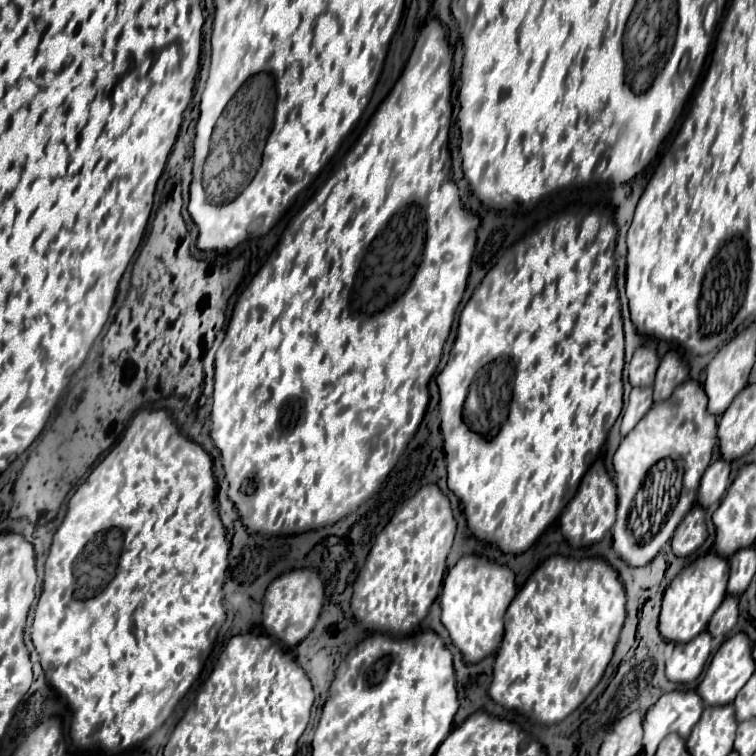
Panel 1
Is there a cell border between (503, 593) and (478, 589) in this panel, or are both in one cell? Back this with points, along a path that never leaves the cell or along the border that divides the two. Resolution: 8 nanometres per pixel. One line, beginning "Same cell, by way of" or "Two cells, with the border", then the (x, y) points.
Same cell, by way of (491, 593)

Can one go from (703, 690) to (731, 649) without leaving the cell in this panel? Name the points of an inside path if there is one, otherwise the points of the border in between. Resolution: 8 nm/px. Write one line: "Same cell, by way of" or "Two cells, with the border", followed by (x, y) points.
Same cell, by way of (725, 652)

